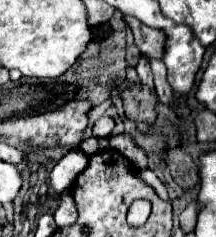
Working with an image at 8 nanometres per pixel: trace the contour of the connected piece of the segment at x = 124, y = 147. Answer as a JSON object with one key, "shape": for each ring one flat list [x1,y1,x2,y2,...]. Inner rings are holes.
{"shape":[[126,132,122,134,112,134,110,136,110,148,114,148,116,152,124,154,136,168,144,170,148,168,148,160,146,160,146,152,134,142,134,138]]}

